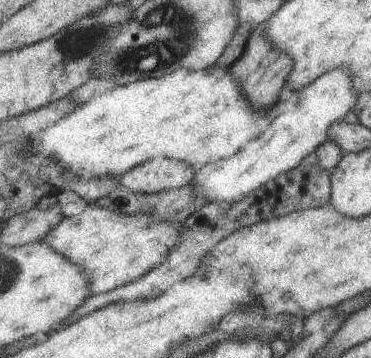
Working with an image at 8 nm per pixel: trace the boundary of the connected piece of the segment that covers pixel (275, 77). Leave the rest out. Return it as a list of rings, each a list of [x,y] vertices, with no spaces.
[[[265,23],[251,28],[242,53],[231,63],[231,74],[241,83],[241,88],[253,108],[268,108],[275,105],[284,94],[285,78],[293,66],[293,59],[277,48],[264,33]]]

